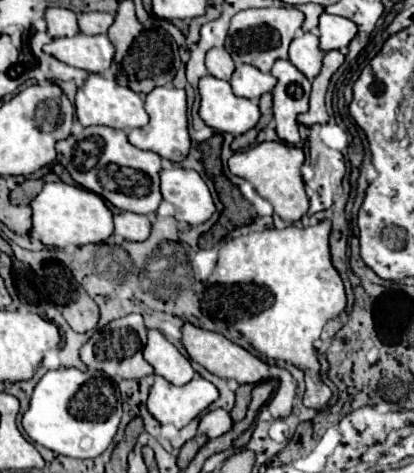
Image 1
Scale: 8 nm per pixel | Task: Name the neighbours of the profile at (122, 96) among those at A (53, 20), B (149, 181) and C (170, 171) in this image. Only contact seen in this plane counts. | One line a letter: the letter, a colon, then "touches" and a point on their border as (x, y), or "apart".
A: apart
B: touches (103, 125)
C: apart

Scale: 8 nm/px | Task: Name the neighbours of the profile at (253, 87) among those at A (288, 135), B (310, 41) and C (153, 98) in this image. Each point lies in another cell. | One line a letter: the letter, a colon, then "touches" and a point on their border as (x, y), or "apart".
A: touches (275, 79)
B: apart
C: apart

